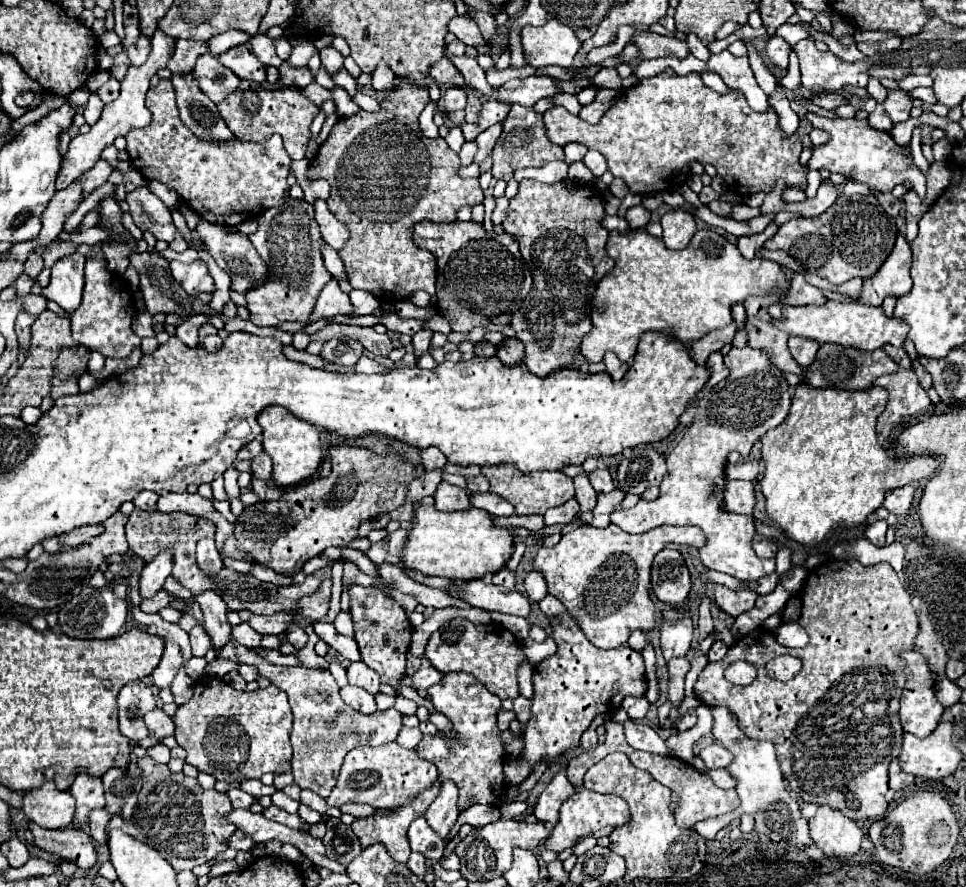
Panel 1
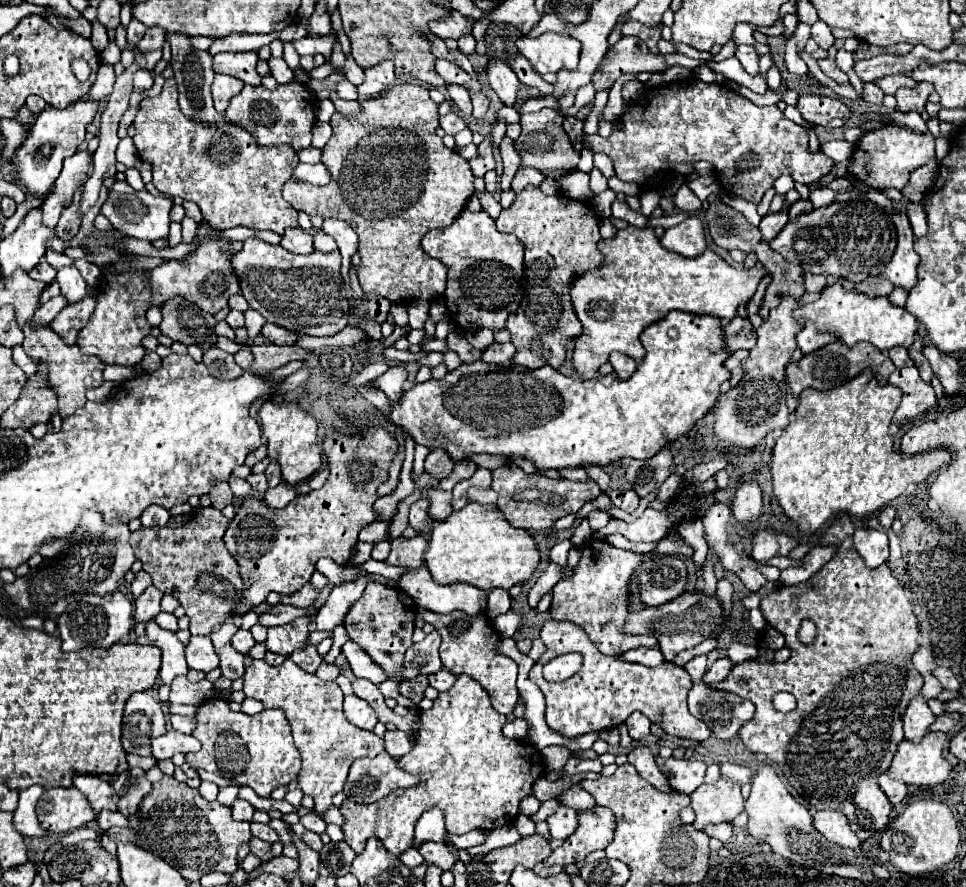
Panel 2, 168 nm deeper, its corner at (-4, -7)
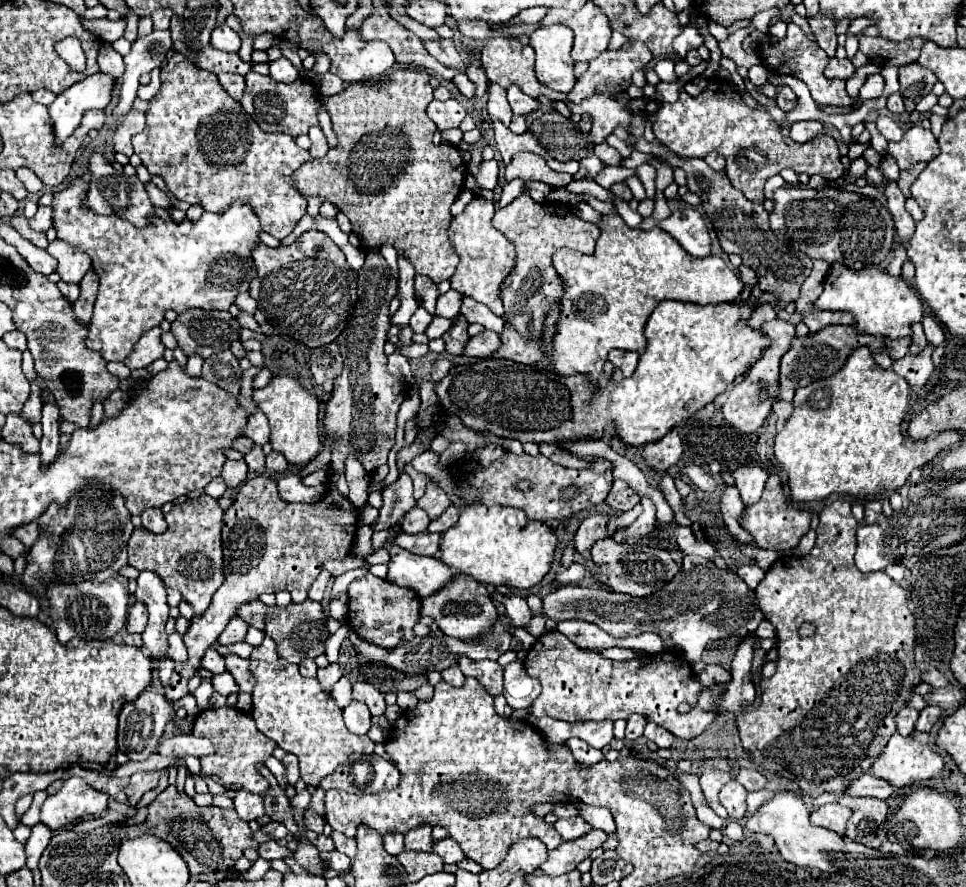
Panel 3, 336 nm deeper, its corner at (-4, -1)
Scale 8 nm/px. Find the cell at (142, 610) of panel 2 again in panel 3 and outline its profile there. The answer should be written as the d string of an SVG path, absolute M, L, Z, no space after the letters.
M136 602L130 612L128 612L128 626L126 630L130 634L134 632L142 632L146 628L146 620L148 620L148 614L146 614L146 606L142 606L142 602Z

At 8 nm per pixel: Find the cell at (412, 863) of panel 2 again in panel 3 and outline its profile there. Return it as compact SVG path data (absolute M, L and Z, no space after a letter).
M386 834L384 836L384 848L392 856L398 856L400 852L404 852L404 836L402 834Z

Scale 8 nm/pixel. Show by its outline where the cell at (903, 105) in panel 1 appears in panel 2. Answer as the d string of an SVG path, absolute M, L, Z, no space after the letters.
M920 82L916 88L898 88L896 92L896 100L898 100L898 110L900 112L922 112L926 102L928 102L928 94L934 90L932 84L928 82Z

